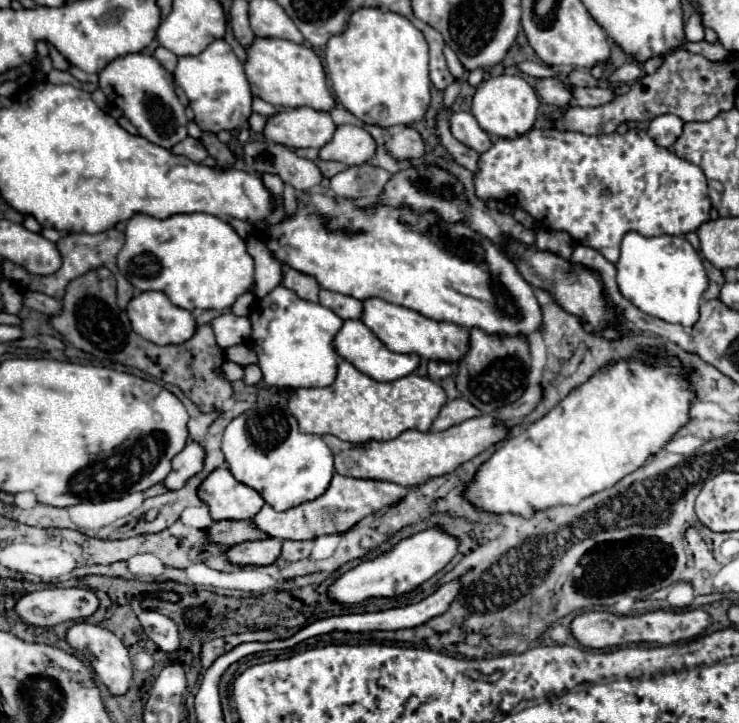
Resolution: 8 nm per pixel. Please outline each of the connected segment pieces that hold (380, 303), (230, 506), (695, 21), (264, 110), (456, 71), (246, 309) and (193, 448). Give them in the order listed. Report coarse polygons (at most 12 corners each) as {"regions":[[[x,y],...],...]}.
{"regions":[[[382,298],[362,322],[390,348],[458,362],[470,330]],[[228,468],[202,482],[214,520],[248,520],[266,504]],[[698,10],[686,22],[688,42],[704,40],[704,24]],[[254,98],[252,110],[262,116],[274,116],[276,106]],[[446,46],[444,56],[452,76],[466,80],[468,70],[454,50]],[[250,292],[234,302],[232,312],[248,316],[254,296]],[[190,440],[172,458],[168,490],[182,488],[204,468],[204,442]]]}

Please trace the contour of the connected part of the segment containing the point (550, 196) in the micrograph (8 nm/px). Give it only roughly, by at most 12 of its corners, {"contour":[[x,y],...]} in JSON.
{"contour":[[534,128],[480,154],[478,198],[618,262],[710,220],[702,170],[638,128]]}

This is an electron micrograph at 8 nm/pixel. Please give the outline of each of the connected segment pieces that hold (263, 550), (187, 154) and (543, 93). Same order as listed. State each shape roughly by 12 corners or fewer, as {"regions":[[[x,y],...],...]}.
{"regions":[[[266,538],[232,546],[234,564],[270,566],[280,558],[282,540]],[[184,138],[172,148],[178,156],[202,162],[208,156],[200,140]],[[538,78],[536,92],[554,106],[570,102],[570,90],[554,78]]]}

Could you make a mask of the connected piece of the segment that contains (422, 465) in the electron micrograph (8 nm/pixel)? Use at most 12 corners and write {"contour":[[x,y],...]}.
{"contour":[[490,416],[352,444],[324,436],[342,476],[416,486],[506,436]]}

